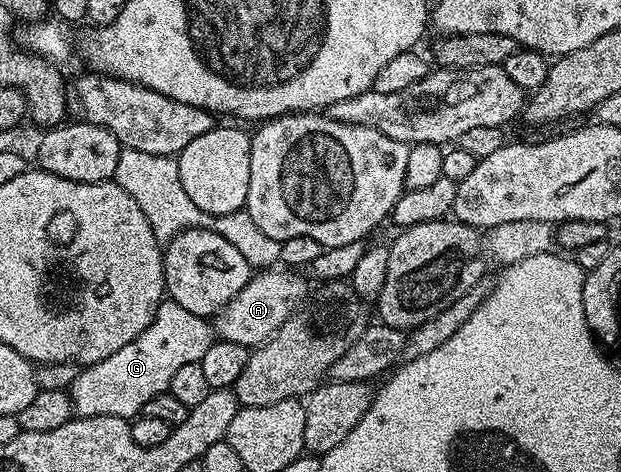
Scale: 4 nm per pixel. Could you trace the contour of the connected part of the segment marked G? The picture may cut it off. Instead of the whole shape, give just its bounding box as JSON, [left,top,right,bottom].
[68,299,216,419]

